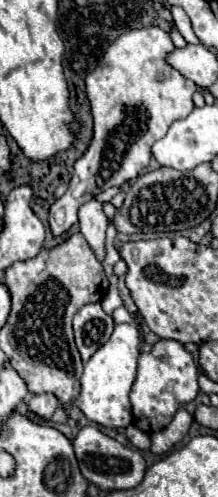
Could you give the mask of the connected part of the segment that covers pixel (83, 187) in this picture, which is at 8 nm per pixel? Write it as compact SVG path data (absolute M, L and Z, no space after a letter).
M158 26L130 30L106 50L102 64L86 76L94 138L86 154L76 160L66 194L50 206L48 224L54 236L66 234L70 226L78 224L78 208L84 202L110 186L122 186L124 182L136 180L152 160L152 144L166 136L174 120L182 120L192 112L192 94L198 88L164 60L172 48L170 36Z

